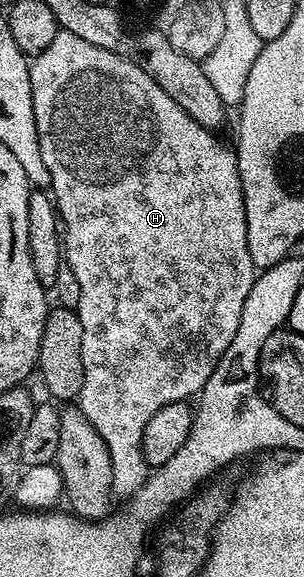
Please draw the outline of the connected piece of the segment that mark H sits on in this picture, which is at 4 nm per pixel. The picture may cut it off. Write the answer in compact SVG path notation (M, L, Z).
M59 29L57 36L53 36L53 44L49 44L45 52L34 55L29 65L41 160L45 160L45 168L49 168L49 190L61 219L65 262L81 286L77 313L81 320L81 364L85 368L85 380L81 384L77 408L105 440L109 460L113 460L112 495L119 497L120 494L120 499L126 500L141 489L149 473L143 455L145 424L149 424L149 420L153 420L155 413L165 404L190 399L203 389L205 380L213 376L213 368L217 368L225 348L229 348L233 336L237 336L237 328L241 324L241 308L245 308L245 300L255 283L257 271L249 256L247 217L239 165L234 149L230 145L227 147L218 138L218 133L197 124L197 120L190 118L175 103L173 96L164 92L144 70L117 56L112 50L97 48L97 44L81 40L81 36L73 36L73 32Z

